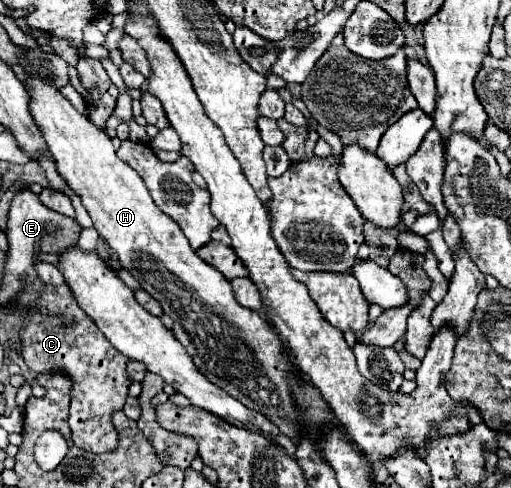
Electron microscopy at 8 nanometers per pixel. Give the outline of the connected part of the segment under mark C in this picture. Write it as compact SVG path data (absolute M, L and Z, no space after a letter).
M68 285L44 287L42 297L36 301L36 311L20 337L22 357L34 373L48 373L58 369L74 379L68 419L74 445L90 453L114 451L118 445L118 431L112 423L112 413L120 411L126 403L130 379L124 367L128 357L118 353L106 341L94 321L86 317L86 313L74 301L74 293L70 293Z

